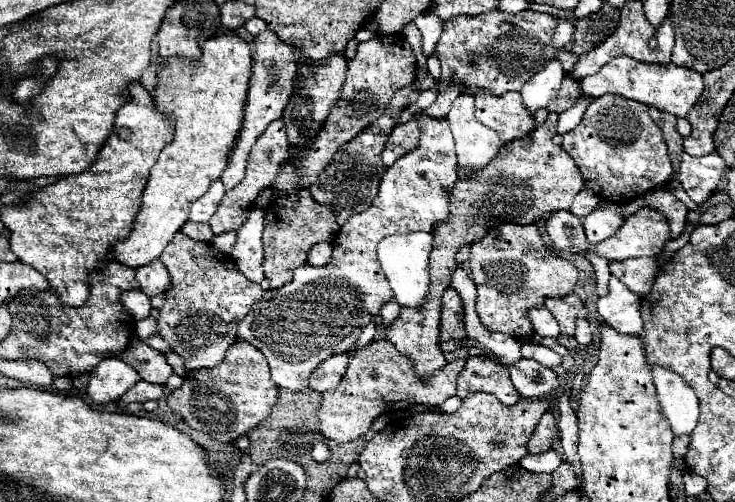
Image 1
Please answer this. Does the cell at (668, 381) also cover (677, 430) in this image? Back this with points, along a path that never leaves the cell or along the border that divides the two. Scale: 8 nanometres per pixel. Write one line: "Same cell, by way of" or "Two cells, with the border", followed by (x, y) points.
Same cell, by way of (679, 406)

